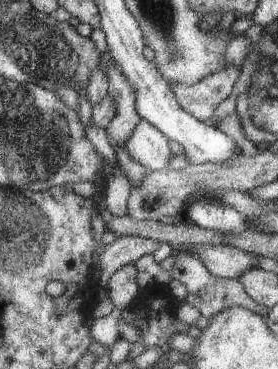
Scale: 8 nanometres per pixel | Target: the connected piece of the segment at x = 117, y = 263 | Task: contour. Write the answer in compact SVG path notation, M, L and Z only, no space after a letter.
M135 235L118 237L114 242L105 245L105 250L97 254L101 272L102 284L107 286L109 278L124 266L134 264L142 256L154 254L159 248L159 241L143 238Z

